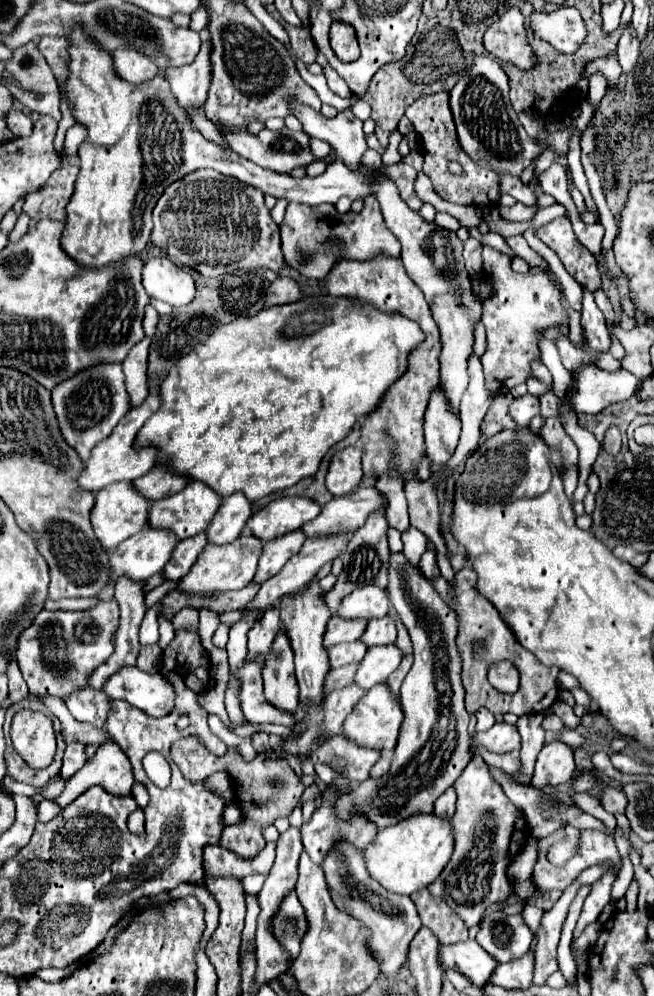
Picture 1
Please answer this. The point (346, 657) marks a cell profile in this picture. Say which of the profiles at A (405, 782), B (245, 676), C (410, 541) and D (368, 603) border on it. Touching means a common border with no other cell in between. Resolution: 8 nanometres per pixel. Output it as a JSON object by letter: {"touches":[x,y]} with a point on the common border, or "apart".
{"A":"apart","B":"apart","C":"apart","D":"apart"}

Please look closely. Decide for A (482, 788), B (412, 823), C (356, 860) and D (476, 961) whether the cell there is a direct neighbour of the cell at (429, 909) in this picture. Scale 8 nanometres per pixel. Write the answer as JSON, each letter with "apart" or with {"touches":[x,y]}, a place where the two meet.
{"A":{"touches":[449,905]},"B":{"touches":[417,890]},"C":{"touches":[416,910]},"D":{"touches":[453,943]}}

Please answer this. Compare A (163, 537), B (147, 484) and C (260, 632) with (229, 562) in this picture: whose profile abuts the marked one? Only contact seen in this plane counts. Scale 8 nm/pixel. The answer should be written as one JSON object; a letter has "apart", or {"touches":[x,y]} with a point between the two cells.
{"A":"apart","B":"apart","C":"apart"}

